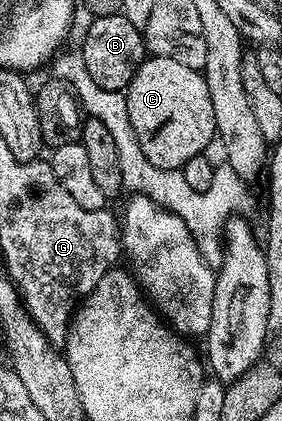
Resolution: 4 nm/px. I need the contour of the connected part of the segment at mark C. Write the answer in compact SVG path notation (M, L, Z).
M145 57L143 64L134 72L134 80L130 80L126 91L128 99L128 115L134 128L134 136L138 136L138 148L142 148L142 156L154 164L154 168L163 170L181 170L194 156L205 153L212 138L217 137L214 120L214 104L210 104L210 88L206 88L203 73L195 66L178 64L178 60Z

